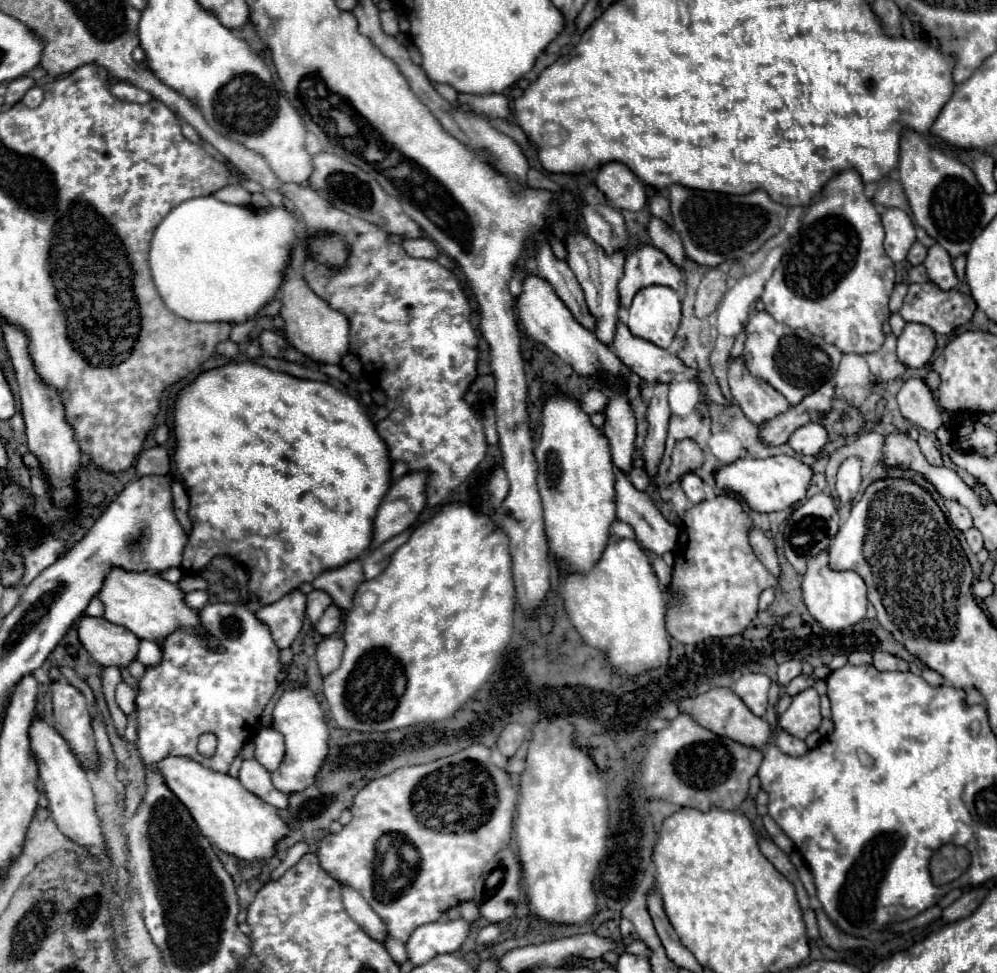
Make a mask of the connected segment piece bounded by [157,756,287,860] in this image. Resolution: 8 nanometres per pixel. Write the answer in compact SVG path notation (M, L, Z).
M165 756L161 762L157 762L157 772L163 776L167 788L185 804L185 808L189 810L189 814L193 816L199 832L219 850L233 854L237 858L243 860L261 860L261 858L269 858L275 852L275 844L277 840L281 840L287 834L287 824L283 822L283 818L277 814L277 808L263 802L259 796L251 794L241 782L239 778L233 778L229 774L223 772L215 772L205 768L203 764L187 758L187 756Z

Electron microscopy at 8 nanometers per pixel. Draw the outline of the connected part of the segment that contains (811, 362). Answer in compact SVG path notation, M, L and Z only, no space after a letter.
M755 312L747 322L747 340L743 350L743 360L751 374L769 382L777 392L781 392L789 404L797 404L803 396L821 388L837 370L841 360L841 350L823 342L819 336L807 330L795 330L773 320L767 312Z

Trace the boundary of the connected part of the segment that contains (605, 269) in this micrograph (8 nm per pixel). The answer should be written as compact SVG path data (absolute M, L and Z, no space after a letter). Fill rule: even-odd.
M579 234L579 240L567 242L567 262L585 292L589 312L597 318L595 336L601 342L605 342L607 346L611 346L615 320L619 318L619 304L615 304L615 300L619 300L619 296L615 292L615 284L619 282L619 276L623 276L623 260L625 260L625 252L617 252L615 256L607 256L591 238L587 238L583 234Z

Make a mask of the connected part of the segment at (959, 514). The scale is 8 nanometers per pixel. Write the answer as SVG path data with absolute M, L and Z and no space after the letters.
M949 500L947 502L947 508L949 508L949 520L961 530L965 532L967 528L973 526L973 520L971 520L971 514L965 506L961 506L957 500Z

